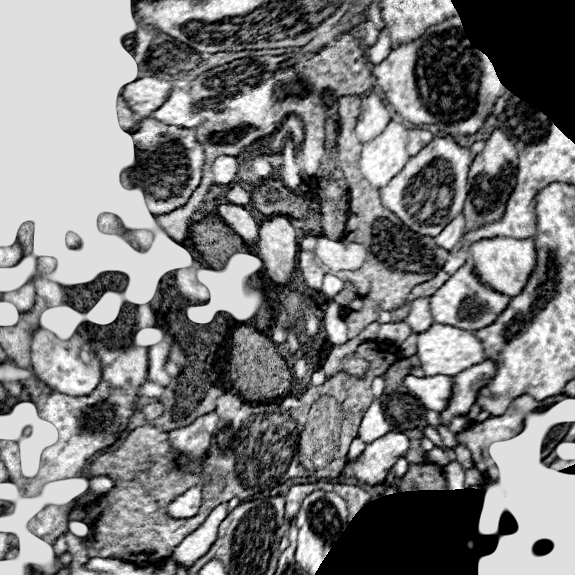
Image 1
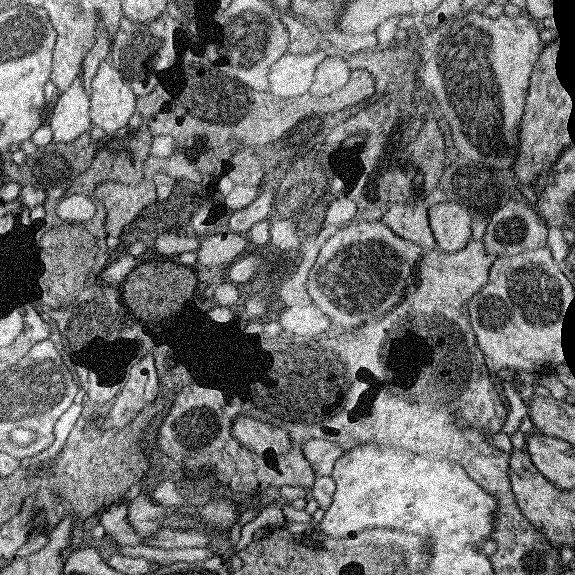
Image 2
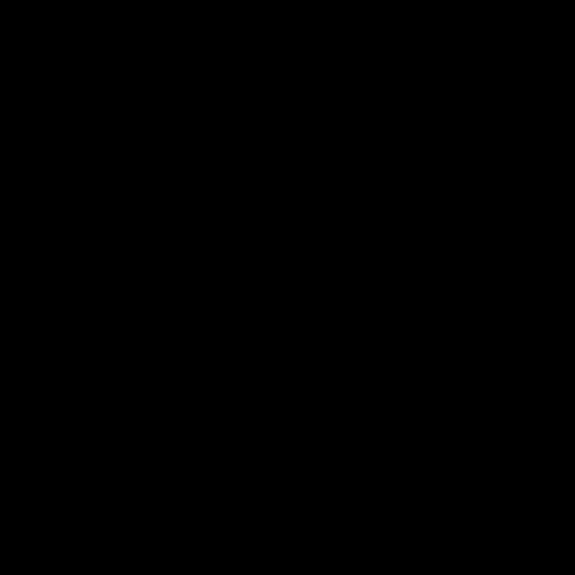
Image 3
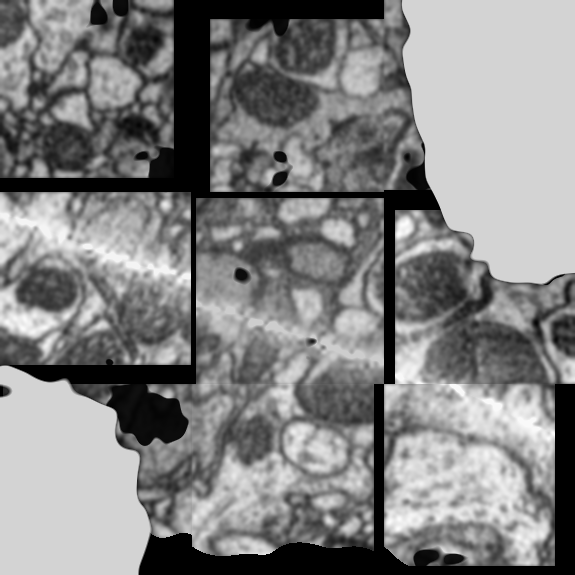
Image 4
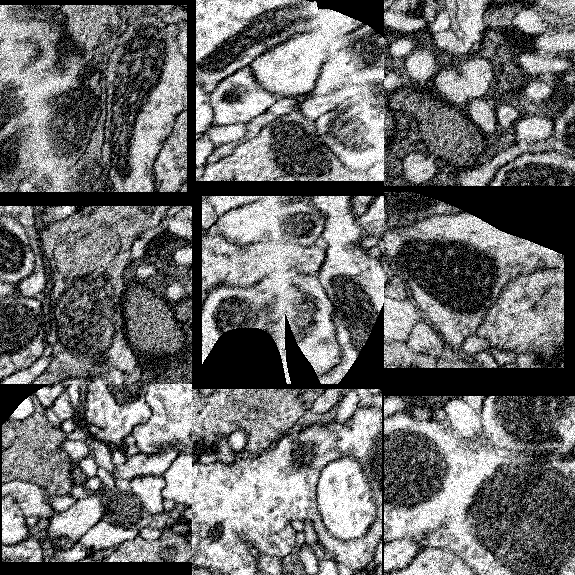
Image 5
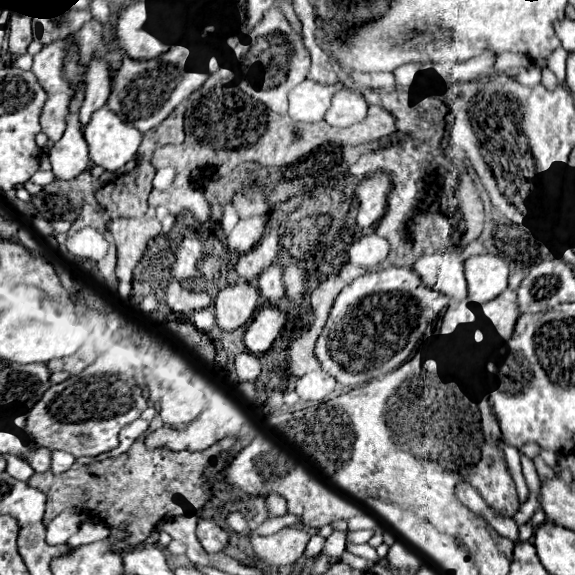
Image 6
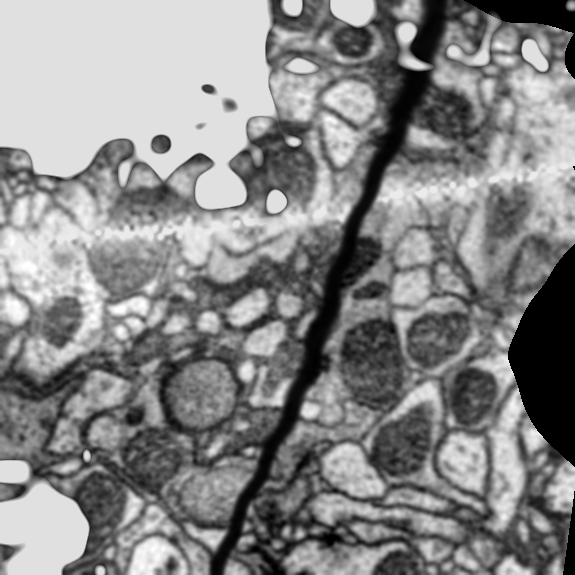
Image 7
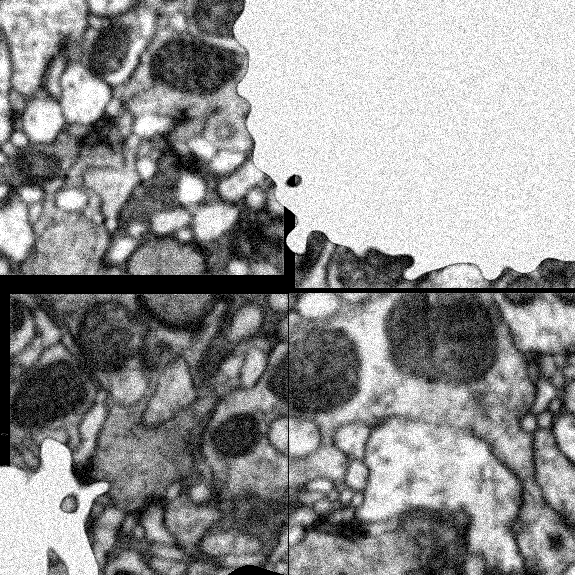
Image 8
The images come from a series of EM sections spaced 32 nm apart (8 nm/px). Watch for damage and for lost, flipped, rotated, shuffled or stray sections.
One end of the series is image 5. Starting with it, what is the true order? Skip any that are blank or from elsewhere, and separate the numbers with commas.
5, 1, 4, 8, 2, 6, 7

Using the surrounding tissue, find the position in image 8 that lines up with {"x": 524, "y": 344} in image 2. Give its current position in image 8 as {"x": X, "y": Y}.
{"x": 556, "y": 320}

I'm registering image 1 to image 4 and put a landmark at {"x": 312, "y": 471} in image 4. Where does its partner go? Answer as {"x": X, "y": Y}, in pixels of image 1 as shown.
{"x": 45, "y": 377}

